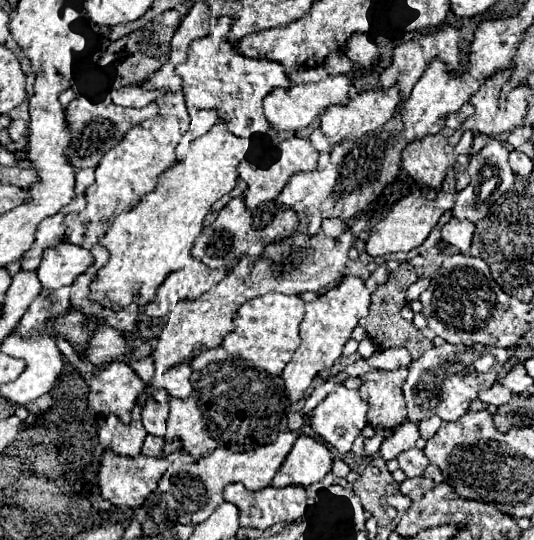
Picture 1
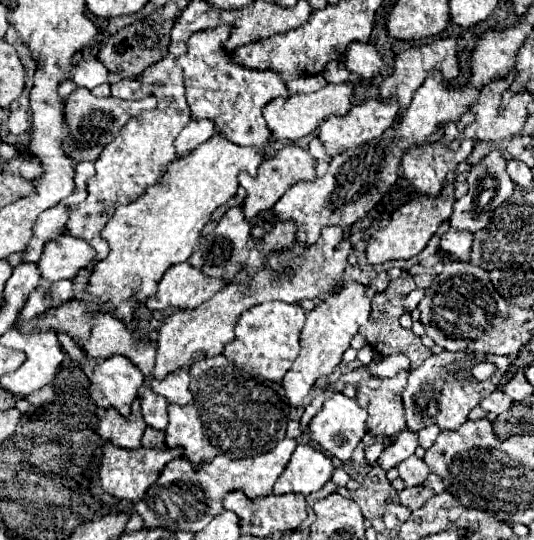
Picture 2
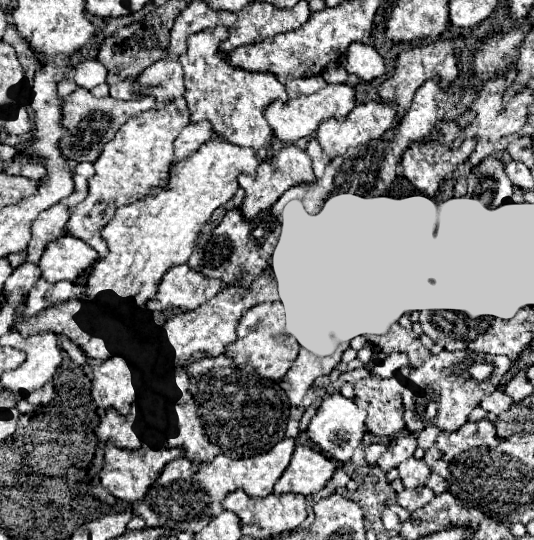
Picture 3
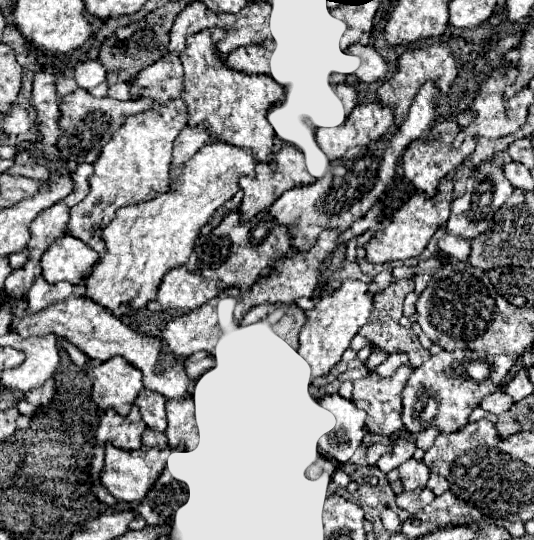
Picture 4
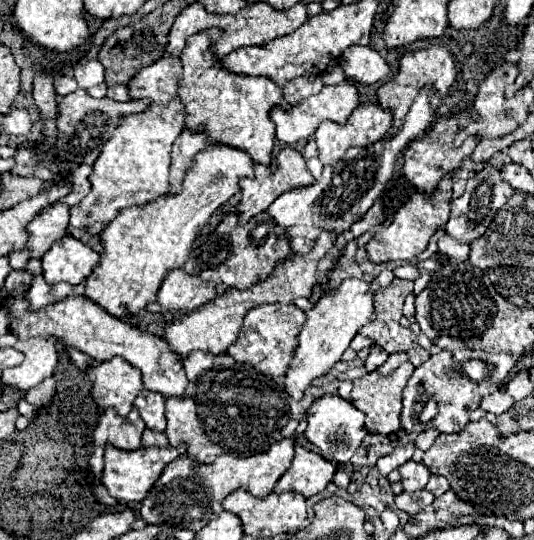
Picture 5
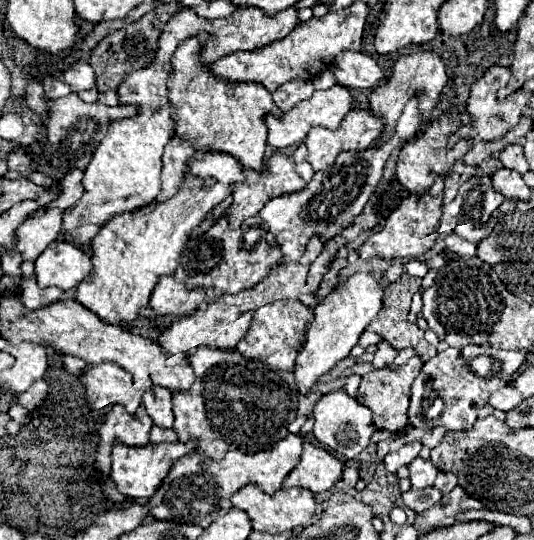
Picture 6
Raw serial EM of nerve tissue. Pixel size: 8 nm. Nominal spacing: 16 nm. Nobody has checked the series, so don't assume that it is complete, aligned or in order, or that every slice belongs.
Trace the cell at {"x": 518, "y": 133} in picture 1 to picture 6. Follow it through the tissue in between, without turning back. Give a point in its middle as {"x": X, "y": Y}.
{"x": 513, "y": 158}

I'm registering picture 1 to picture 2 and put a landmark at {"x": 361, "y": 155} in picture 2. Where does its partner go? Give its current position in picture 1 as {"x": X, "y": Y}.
{"x": 361, "y": 147}

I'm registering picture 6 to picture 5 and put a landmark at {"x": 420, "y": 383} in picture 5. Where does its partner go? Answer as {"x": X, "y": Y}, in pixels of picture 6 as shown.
{"x": 428, "y": 379}

